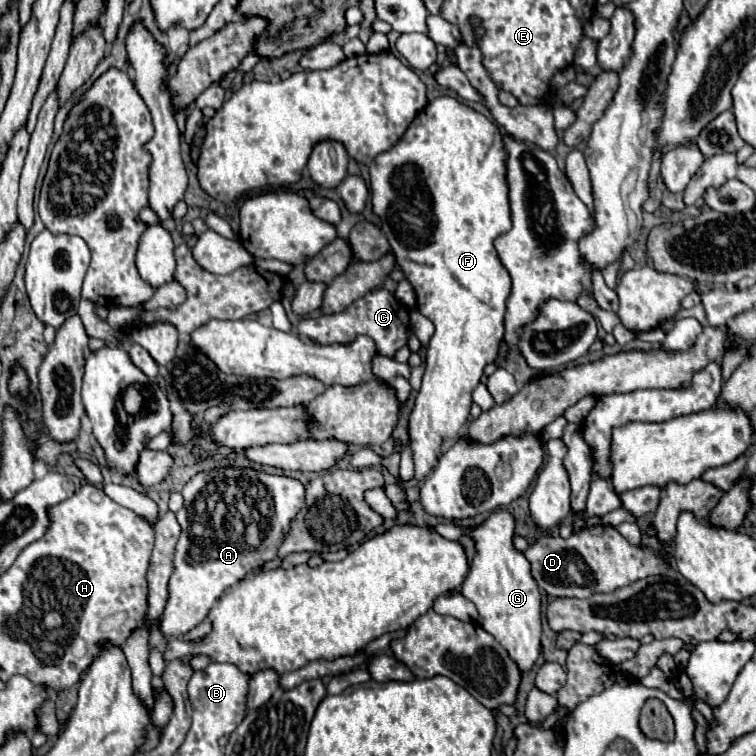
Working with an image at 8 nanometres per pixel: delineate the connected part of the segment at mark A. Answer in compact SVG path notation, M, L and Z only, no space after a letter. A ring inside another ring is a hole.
M218 468L200 472L184 486L182 496L184 506L176 512L182 532L174 552L174 572L168 580L168 602L158 624L158 630L166 640L178 640L194 630L200 622L204 622L210 608L222 596L222 588L226 590L234 586L248 572L276 558L278 546L284 540L284 532L288 530L292 516L296 516L304 506L304 486L298 480L272 476L250 468Z

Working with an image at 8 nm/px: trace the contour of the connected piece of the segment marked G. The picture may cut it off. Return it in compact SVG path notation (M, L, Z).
M494 512L482 526L474 530L462 530L455 523L436 524L430 530L448 540L457 540L462 534L468 534L476 542L476 556L464 580L462 594L478 608L478 624L496 638L512 662L516 662L518 670L528 674L540 656L540 592L530 574L528 560L512 546L512 516L508 512Z

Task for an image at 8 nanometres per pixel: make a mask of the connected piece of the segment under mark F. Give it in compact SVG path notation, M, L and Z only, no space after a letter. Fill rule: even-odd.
M438 96L430 102L436 110L432 114L418 114L408 126L400 142L384 154L378 154L370 164L370 190L372 190L372 210L380 218L380 230L388 238L390 250L396 260L406 258L412 262L398 262L406 278L414 286L418 310L430 318L436 326L434 336L426 348L426 368L422 378L422 388L416 394L416 404L410 414L410 440L414 452L416 480L422 482L424 476L434 468L436 454L446 440L460 436L466 424L472 390L480 384L486 364L498 358L498 346L504 336L504 314L506 300L510 296L510 276L498 260L494 250L494 238L506 232L510 224L510 204L508 204L508 182L506 182L506 160L504 140L500 128L488 120L484 114L472 110L464 102L452 96ZM412 166L422 170L426 188L434 202L434 214L430 224L420 220L418 204L410 204L416 176Z

